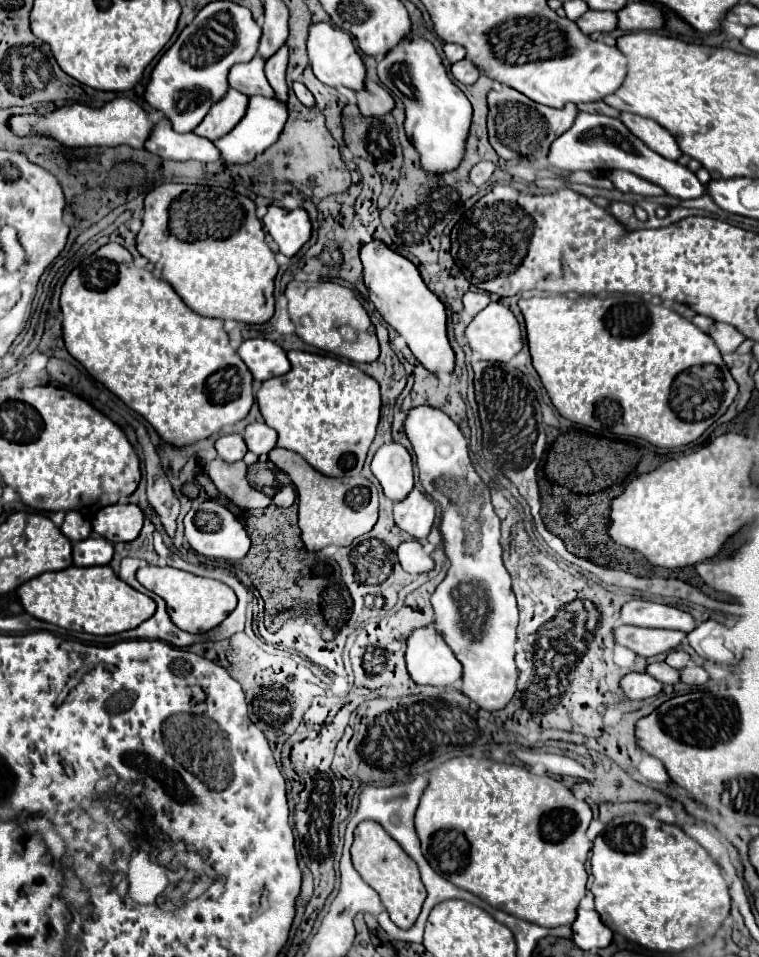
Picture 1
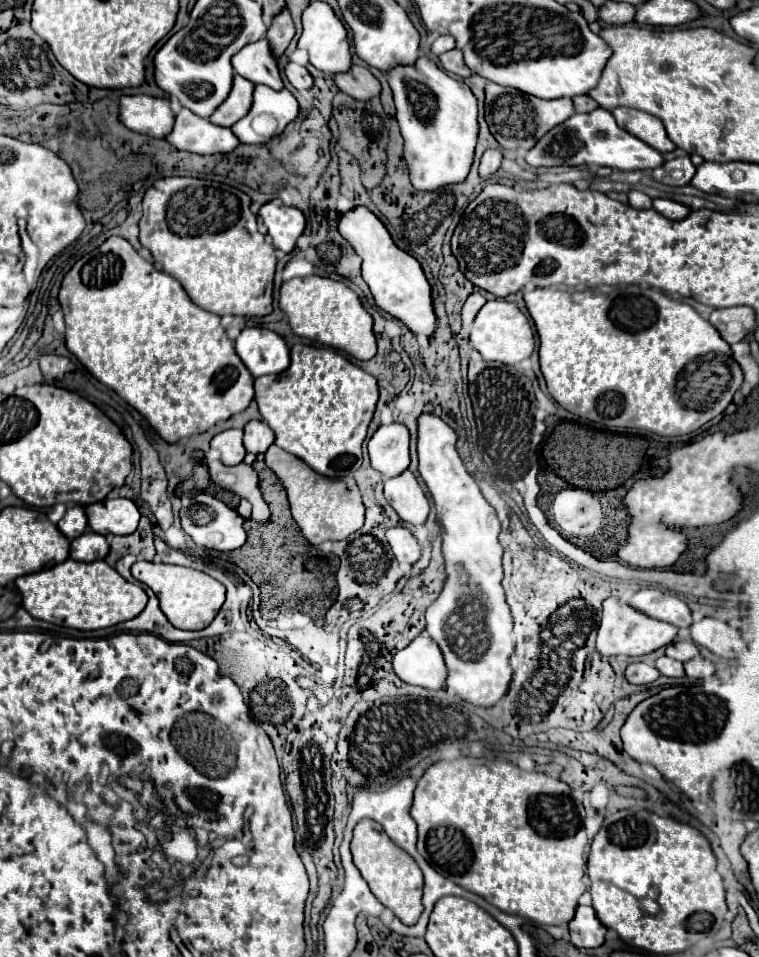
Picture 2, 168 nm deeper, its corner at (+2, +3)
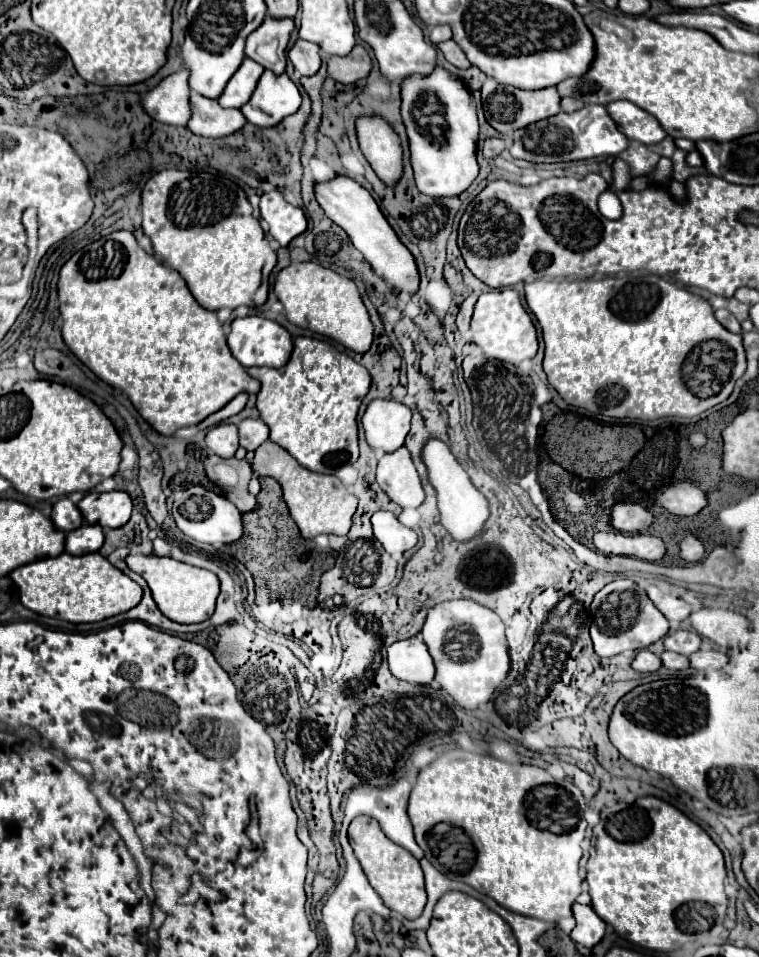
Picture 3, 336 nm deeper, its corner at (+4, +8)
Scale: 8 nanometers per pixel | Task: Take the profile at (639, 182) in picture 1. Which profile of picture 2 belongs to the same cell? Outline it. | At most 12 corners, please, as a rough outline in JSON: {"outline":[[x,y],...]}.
{"outline":[[690,157],[662,163],[652,177],[664,185],[688,185],[696,173]]}

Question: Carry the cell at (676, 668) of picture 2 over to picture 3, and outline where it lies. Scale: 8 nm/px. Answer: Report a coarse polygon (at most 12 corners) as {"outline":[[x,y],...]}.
{"outline":[[662,652],[660,660],[668,670],[686,670],[688,658],[676,652]]}

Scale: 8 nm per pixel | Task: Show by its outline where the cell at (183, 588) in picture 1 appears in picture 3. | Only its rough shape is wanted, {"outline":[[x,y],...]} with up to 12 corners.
{"outline":[[130,554],[126,564],[180,624],[212,616],[220,580],[174,558]]}

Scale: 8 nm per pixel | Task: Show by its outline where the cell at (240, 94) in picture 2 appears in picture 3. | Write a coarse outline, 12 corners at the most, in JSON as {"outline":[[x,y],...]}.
{"outline":[[242,62],[218,98],[222,108],[242,108],[250,100],[262,66]]}

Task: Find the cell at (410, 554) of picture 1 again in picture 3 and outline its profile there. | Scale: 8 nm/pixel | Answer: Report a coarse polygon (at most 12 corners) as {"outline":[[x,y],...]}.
{"outline":[[376,512],[372,528],[388,554],[404,554],[416,532],[392,512]]}

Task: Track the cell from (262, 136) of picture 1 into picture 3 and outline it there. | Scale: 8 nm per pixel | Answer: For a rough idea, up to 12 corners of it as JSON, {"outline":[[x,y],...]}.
{"outline":[[264,70],[244,118],[278,126],[302,104],[288,74]]}

